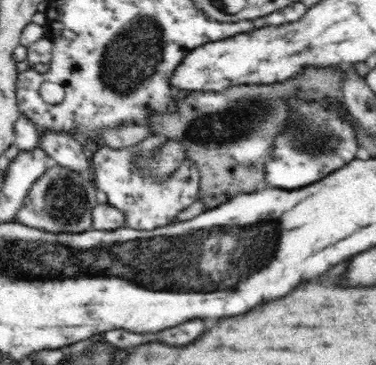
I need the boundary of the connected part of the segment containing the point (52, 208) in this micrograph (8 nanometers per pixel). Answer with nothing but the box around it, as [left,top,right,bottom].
[16,165,98,233]

